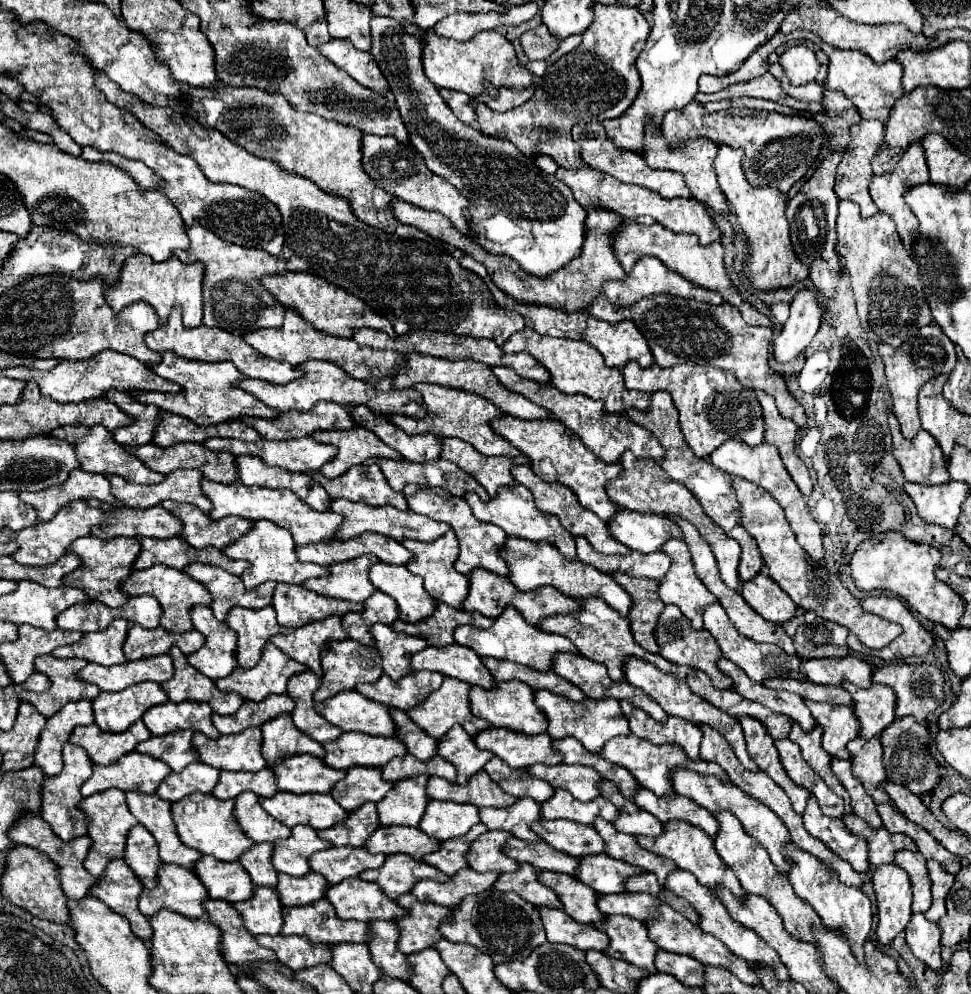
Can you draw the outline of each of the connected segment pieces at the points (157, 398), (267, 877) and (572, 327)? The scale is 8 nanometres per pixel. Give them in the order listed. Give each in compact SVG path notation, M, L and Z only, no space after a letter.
M162 352L162 362L148 366L158 376L176 382L182 386L182 392L178 394L162 394L162 392L134 392L136 400L146 400L146 404L156 404L160 410L184 416L200 426L212 426L220 424L224 420L238 420L240 416L260 416L260 418L276 418L280 414L278 410L268 408L264 402L254 398L252 394L244 392L236 386L238 380L244 380L244 376L236 370L232 362L200 362L200 360L188 360L182 356L176 356L174 352Z
M270 842L254 844L252 848L248 848L248 852L244 852L244 856L240 856L240 864L246 868L246 872L250 874L252 882L256 886L278 884L278 874L272 868L270 856L272 856L272 844Z
M488 282L486 284L488 290L492 292L496 304L500 308L506 308L506 310L516 310L518 314L524 316L526 320L526 326L532 326L538 334L548 334L548 336L558 336L558 338L572 338L572 340L584 340L588 344L592 344L602 356L604 356L604 362L606 366L612 366L612 368L622 368L624 364L628 364L630 360L636 360L640 366L650 366L654 364L654 358L652 358L652 352L644 340L644 336L640 334L640 330L632 324L632 320L622 320L618 324L608 324L604 320L598 320L594 318L592 314L588 312L582 312L582 310L576 310L576 312L562 312L562 310L556 310L556 308L548 308L548 306L536 306L536 304L522 304L522 302L514 302L510 296L506 296L494 282Z

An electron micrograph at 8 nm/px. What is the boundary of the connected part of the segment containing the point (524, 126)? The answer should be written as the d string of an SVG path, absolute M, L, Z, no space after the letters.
M594 2L592 12L594 22L582 34L582 42L546 68L544 76L536 80L536 92L528 102L504 114L492 112L482 102L476 104L476 122L486 136L510 140L524 156L546 154L560 168L584 166L570 130L578 122L616 118L634 102L640 90L636 58L650 34L650 24L636 8Z

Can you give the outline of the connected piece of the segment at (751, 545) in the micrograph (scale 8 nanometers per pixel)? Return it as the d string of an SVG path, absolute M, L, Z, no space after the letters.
M736 526L728 532L728 536L732 536L734 540L740 542L742 546L742 556L740 556L740 580L746 582L746 580L752 580L760 568L762 568L762 556L760 556L760 550L756 546L756 540L752 540L752 536L748 536L748 532L742 528L742 526Z

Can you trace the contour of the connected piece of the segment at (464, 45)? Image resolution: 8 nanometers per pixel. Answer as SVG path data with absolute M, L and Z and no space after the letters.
M404 24L404 28L408 34L414 34L424 44L422 48L424 74L438 88L450 88L464 92L468 96L478 96L484 92L484 80L492 82L496 88L508 86L514 90L524 90L534 84L532 74L518 64L512 44L496 30L492 32L484 30L466 42L458 42L452 38L438 36L434 30L422 30L416 24Z

